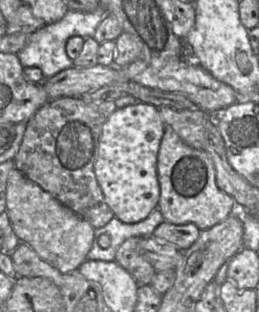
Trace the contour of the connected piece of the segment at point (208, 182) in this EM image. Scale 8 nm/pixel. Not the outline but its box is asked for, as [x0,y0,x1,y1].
[157,126,237,231]

